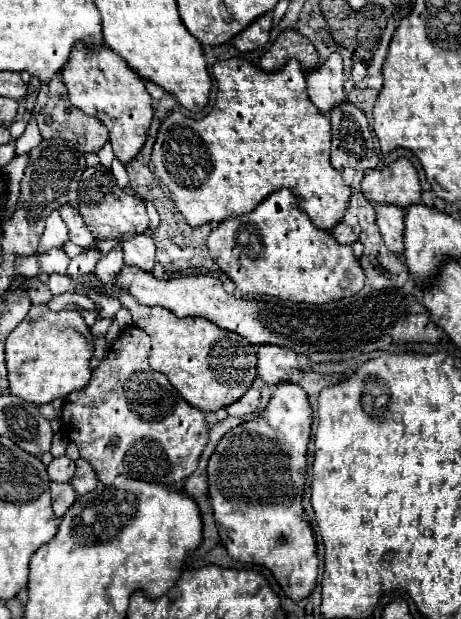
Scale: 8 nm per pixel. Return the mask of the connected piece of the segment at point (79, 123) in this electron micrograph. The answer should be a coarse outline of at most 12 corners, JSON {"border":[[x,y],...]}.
{"border":[[72,108],[62,122],[38,126],[42,138],[70,140],[80,152],[108,142],[106,126]]}

